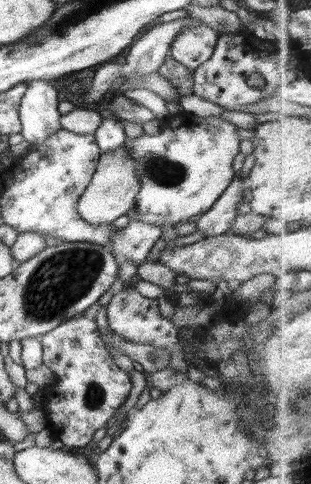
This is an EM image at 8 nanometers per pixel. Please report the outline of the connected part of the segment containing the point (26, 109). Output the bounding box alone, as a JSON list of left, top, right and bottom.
[20,80,61,146]

